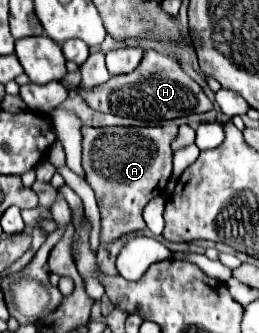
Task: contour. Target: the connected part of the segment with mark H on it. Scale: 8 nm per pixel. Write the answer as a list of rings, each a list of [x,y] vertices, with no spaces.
[[[148,50],[140,62],[140,66],[124,76],[112,76],[106,84],[100,84],[92,90],[76,88],[62,80],[62,84],[68,90],[78,92],[86,104],[98,112],[110,112],[116,116],[128,116],[144,122],[160,122],[160,120],[172,120],[180,116],[190,116],[196,112],[208,112],[214,108],[212,100],[206,98],[204,90],[184,74],[180,64],[164,54],[158,54],[156,50]]]

